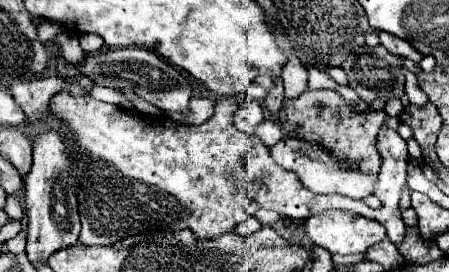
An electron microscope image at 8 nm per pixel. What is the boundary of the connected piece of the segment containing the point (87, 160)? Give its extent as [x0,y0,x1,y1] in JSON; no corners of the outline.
[51,91,407,247]

